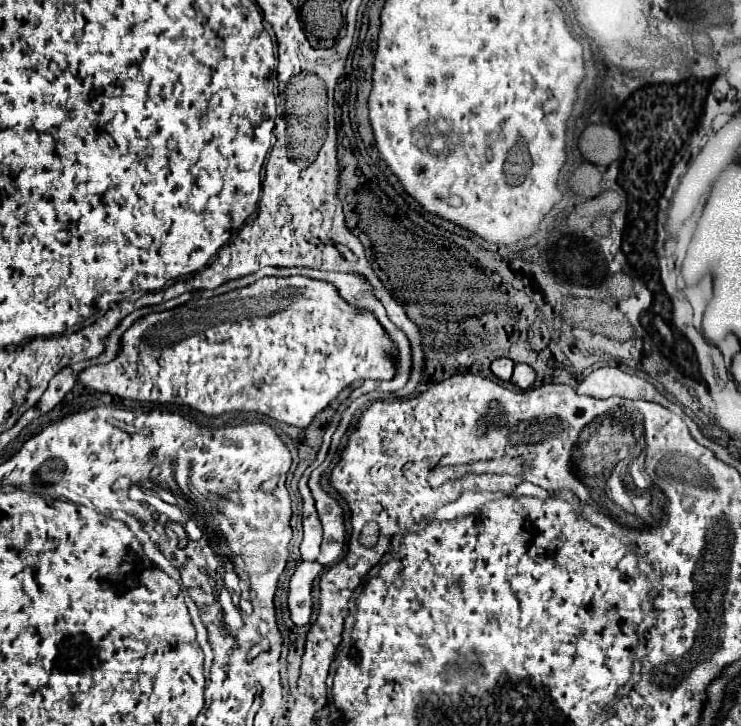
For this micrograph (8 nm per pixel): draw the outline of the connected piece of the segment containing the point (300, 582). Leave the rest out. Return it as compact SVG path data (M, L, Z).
M301 562L291 576L289 584L289 610L291 610L291 620L297 626L309 624L311 612L313 612L313 582L317 574L323 570L319 562Z

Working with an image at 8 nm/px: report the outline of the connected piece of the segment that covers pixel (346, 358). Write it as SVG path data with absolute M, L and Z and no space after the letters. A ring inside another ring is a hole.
M289 276L289 278L261 278L245 288L235 288L231 292L225 292L215 298L197 298L189 300L187 304L181 304L173 310L165 312L151 312L145 318L139 318L129 326L129 330L121 336L121 354L113 358L113 362L107 364L93 364L85 368L79 374L79 382L97 390L97 392L107 392L111 396L127 398L127 400L139 400L139 402L159 402L159 404L181 404L189 406L193 410L199 410L207 416L217 416L217 404L219 404L219 414L227 412L261 412L269 418L275 418L277 422L291 424L297 428L307 428L311 420L325 410L343 388L351 386L353 382L359 380L389 380L397 374L397 350L393 350L393 340L389 334L385 334L385 328L373 318L373 312L361 310L349 302L345 302L339 294L337 288L325 280L313 280L307 276Z

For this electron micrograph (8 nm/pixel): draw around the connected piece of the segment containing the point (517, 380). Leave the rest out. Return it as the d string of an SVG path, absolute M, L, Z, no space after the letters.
M515 364L515 370L513 370L513 376L511 376L511 382L523 390L531 388L533 382L535 382L535 370L527 364Z

